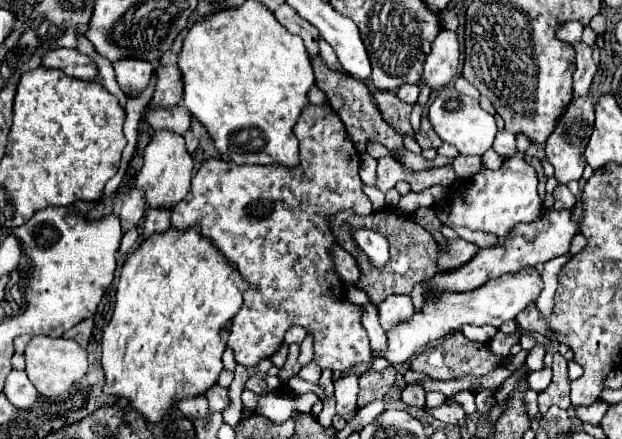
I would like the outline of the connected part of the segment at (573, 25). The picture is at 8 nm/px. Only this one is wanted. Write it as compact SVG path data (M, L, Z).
M578 21L565 22L565 25L561 27L561 31L557 33L557 37L561 41L567 41L567 43L577 43L581 41L583 32L583 25Z

